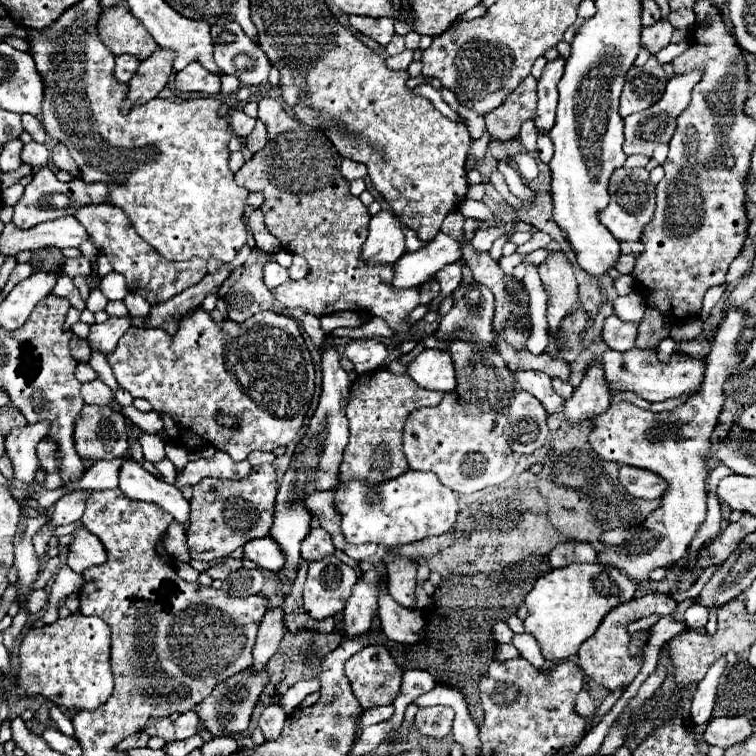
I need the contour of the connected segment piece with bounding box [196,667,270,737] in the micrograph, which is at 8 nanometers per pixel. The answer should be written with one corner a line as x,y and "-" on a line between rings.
244,669
240,673
236,673
234,677
228,677
224,681
220,681
212,695
208,695
200,705
196,705
196,713
200,717
200,721
204,723
206,731
212,733
212,737
230,737
232,733
242,733
248,729
250,725
250,717
254,711
254,705
260,697
260,693
264,691
264,687
268,685
268,669

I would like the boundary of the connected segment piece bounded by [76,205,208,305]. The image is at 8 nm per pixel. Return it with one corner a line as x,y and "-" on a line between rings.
88,205
80,211
76,211
76,219
84,225
88,231
92,243
98,251
102,251
112,269
116,273
122,273
128,281
128,289
132,293
142,295
150,305
158,305
174,297
176,293
182,293
184,289
196,285
200,277
204,277
206,261
204,259
190,259
190,261
168,261
160,257
132,227
128,215
118,209
116,205

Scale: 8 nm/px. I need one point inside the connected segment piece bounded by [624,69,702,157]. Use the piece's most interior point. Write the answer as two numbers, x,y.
655,125

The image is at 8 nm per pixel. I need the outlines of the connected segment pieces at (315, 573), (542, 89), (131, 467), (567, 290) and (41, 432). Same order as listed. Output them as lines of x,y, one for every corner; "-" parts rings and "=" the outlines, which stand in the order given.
324,557
324,561
310,563
304,587
304,611
316,621
334,617
344,609
356,581
358,575
354,569
338,557
=
564,59
550,61
538,81
538,107
536,107
536,133
550,133
554,127
554,115
556,115
556,103
558,103
558,91
556,85
564,71
=
126,459
122,463
118,487
130,499
150,501
160,505
164,511
172,513
172,517
182,525
190,519
190,503
182,497
180,489
174,485
168,485
166,481
158,481
140,463
132,459
=
554,251
538,265
538,273
548,293
550,335
552,339
558,339
562,319
580,305
574,269
562,251
=
38,421
24,427
14,427
6,435
6,453
14,463
14,479
20,479
24,483
34,481
34,473
38,471
36,445
48,435
48,431
50,423

